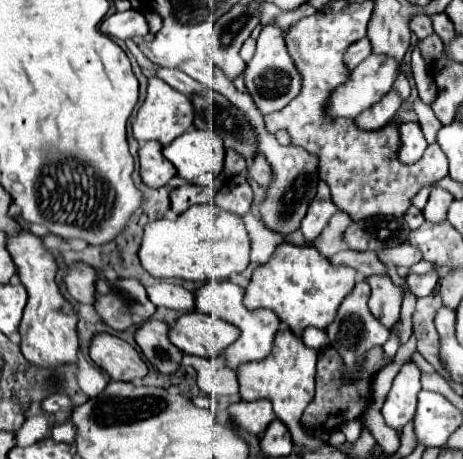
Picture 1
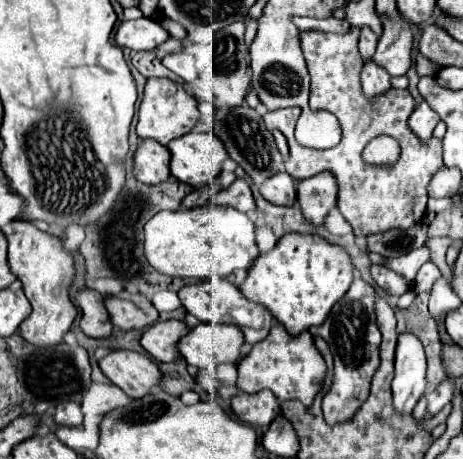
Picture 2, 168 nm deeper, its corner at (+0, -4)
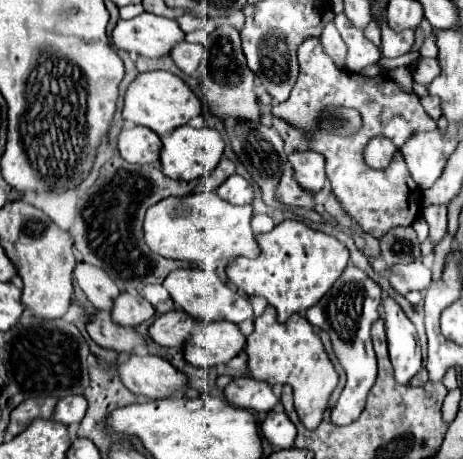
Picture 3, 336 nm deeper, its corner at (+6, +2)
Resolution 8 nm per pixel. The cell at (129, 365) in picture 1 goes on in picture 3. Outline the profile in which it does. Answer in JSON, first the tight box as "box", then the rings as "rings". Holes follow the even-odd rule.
{"box":[117,354,187,400],"rings":[[[129,354],[125,362],[117,362],[117,374],[133,394],[149,400],[171,396],[173,390],[187,384],[185,374],[177,372],[167,360],[151,354]]]}

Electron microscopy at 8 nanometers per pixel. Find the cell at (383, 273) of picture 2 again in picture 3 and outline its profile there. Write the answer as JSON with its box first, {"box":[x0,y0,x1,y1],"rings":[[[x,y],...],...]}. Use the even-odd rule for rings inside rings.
{"box":[387,262,431,294],"rings":[[[423,262],[395,264],[387,270],[387,274],[389,274],[389,284],[399,294],[407,294],[409,290],[425,292],[431,284],[431,270]]]}

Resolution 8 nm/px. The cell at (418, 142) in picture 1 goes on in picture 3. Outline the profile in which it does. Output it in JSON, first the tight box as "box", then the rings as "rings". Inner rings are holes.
{"box":[421,96,441,116],"rings":[[[423,96],[423,98],[421,98],[421,106],[425,108],[425,112],[427,112],[429,116],[441,116],[439,98],[433,98],[433,96]]]}

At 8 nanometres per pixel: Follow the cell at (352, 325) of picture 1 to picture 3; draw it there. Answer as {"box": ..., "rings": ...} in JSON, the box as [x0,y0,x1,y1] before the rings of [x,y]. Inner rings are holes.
{"box":[307,264,381,426],"rings":[[[349,264],[345,272],[341,274],[341,278],[333,284],[329,294],[325,294],[325,298],[321,298],[321,302],[317,302],[313,310],[307,310],[309,324],[329,334],[333,352],[347,374],[347,384],[337,404],[329,410],[331,422],[335,426],[345,426],[357,420],[357,416],[361,414],[365,406],[367,392],[377,380],[377,360],[375,360],[369,330],[371,330],[371,324],[379,318],[379,306],[381,306],[381,288],[363,270]]]}

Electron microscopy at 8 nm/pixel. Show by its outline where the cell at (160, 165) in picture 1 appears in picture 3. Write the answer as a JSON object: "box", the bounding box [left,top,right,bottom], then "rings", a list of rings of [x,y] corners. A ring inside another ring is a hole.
{"box":[119,126,161,164],"rings":[[[129,126],[119,134],[119,152],[129,164],[159,162],[161,138],[145,126]]]}

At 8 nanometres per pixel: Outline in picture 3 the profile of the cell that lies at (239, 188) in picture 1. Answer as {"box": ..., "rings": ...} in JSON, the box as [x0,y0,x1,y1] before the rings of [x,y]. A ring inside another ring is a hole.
{"box":[217,174,253,204],"rings":[[[239,174],[229,176],[217,188],[217,194],[225,202],[229,202],[229,204],[251,204],[253,202],[253,188],[251,188],[251,184],[243,176],[239,176]]]}

